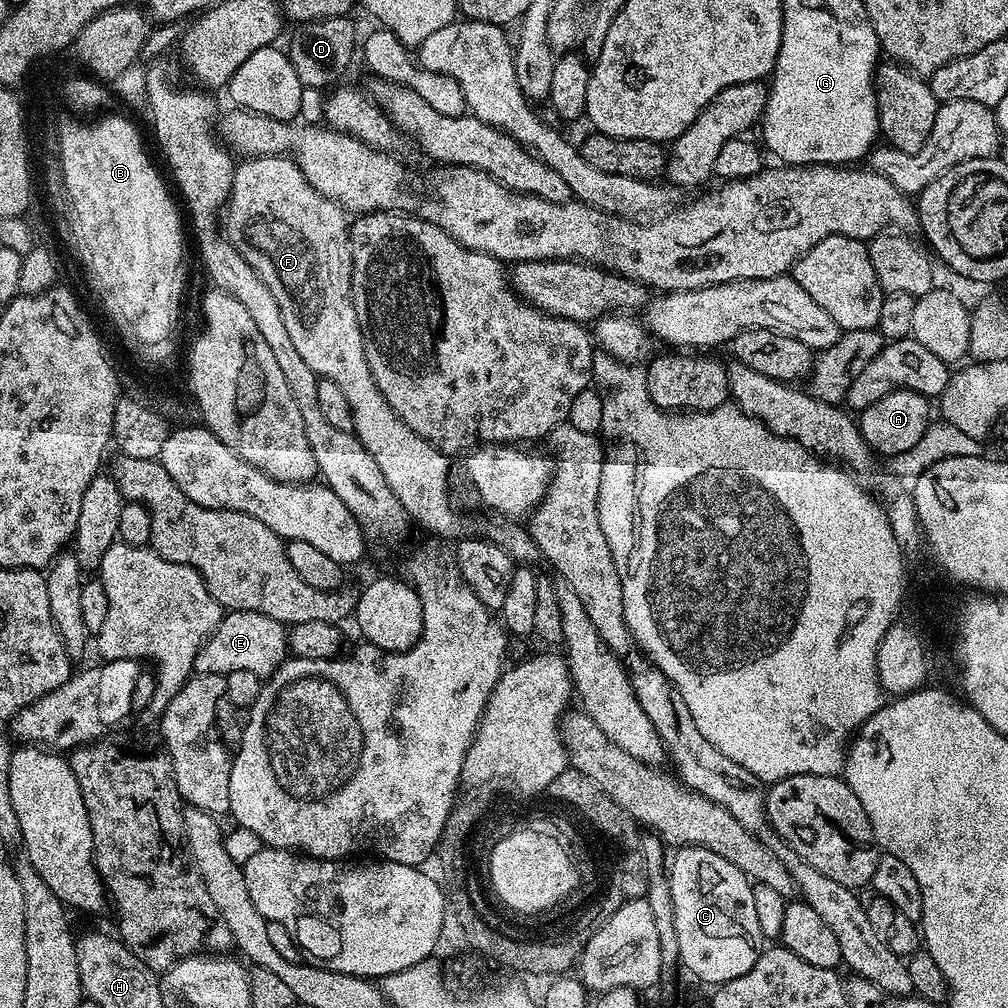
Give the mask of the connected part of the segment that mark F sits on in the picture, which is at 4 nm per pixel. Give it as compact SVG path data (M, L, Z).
M287 155L244 158L235 165L235 169L232 189L228 195L227 205L222 212L222 235L224 239L231 242L234 250L238 250L238 254L242 254L242 258L246 258L246 262L250 262L250 266L254 266L254 274L258 274L258 278L262 278L262 282L266 282L270 294L274 294L274 299L278 302L278 310L282 310L282 322L286 322L286 330L294 342L294 350L298 350L298 355L306 361L306 366L310 366L310 370L314 370L317 378L338 382L338 386L342 386L342 394L346 394L346 402L350 402L350 410L354 414L352 431L360 439L362 446L366 446L366 450L372 455L374 462L378 462L378 470L382 470L382 476L389 483L390 490L394 490L394 496L398 498L398 502L402 502L409 521L416 523L417 520L426 531L433 532L436 536L463 537L465 535L464 524L460 521L459 514L452 509L452 500L448 497L449 457L445 453L439 452L435 446L430 442L426 442L418 434L414 434L414 430L410 430L410 426L406 426L406 422L402 422L402 418L398 418L398 414L394 414L392 407L384 400L382 390L378 390L374 374L370 374L370 366L366 362L366 354L364 353L364 339L358 326L358 314L354 310L354 302L352 301L352 238L350 235L349 213L330 198L318 194L318 190L314 190L314 186L310 186L310 182L306 182L299 166Z

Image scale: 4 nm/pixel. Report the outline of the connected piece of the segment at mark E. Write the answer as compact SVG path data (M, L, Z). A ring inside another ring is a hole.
M242 610L234 612L225 611L220 625L212 631L196 655L195 671L199 674L218 674L219 676L231 677L231 672L253 672L259 678L267 678L284 663L289 655L288 633L285 625L279 624L274 618L266 618L266 614L258 614L254 610Z

